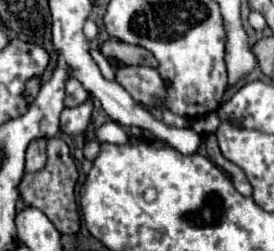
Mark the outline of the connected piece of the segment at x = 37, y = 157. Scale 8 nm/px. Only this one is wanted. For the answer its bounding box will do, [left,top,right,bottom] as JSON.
[26,139,46,173]

